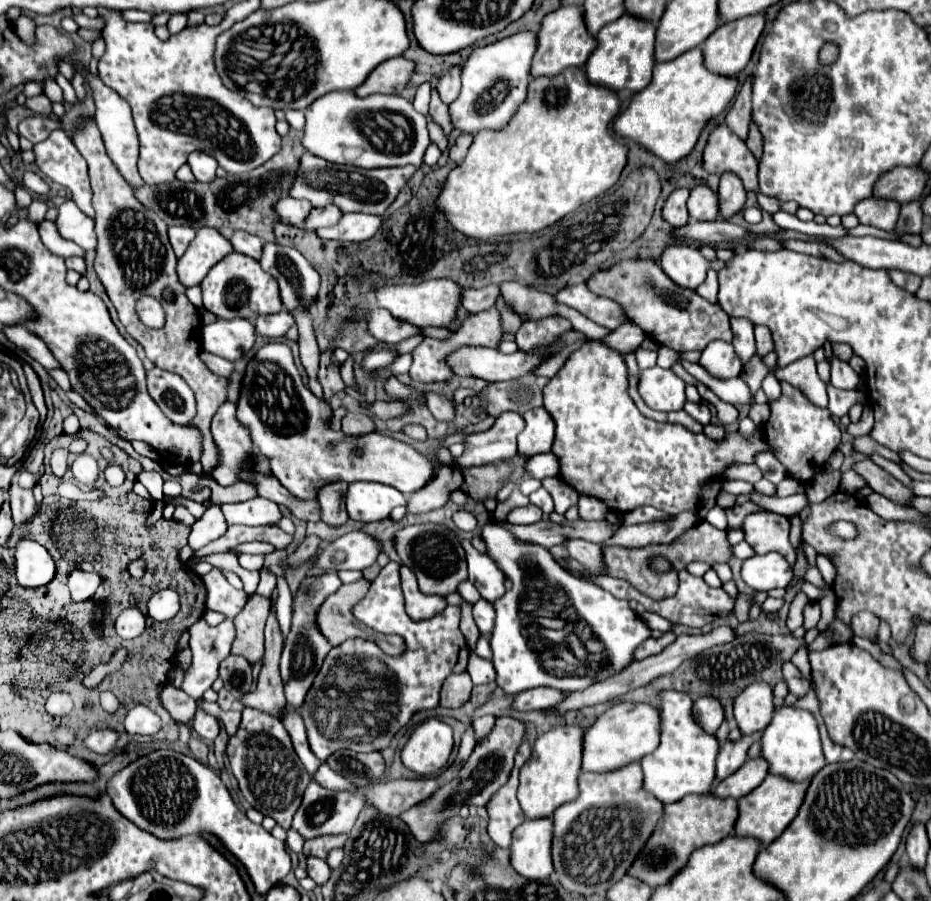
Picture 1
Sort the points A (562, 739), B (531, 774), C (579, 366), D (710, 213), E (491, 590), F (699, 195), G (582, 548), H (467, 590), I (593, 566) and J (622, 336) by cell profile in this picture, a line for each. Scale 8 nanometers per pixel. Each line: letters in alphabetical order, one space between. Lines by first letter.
A B
C
D F
E
G I
H
J

